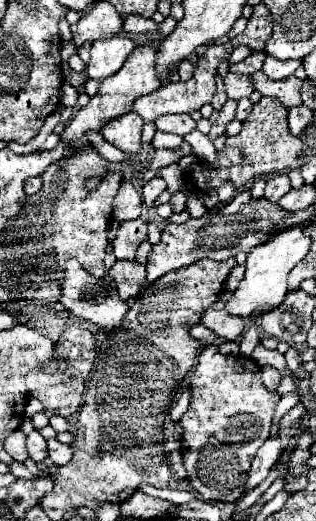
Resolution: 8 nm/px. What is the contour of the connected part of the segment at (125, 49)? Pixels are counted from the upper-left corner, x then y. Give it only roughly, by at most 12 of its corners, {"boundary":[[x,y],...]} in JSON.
{"boundary":[[127,36],[95,40],[87,74],[103,82],[129,58]]}

